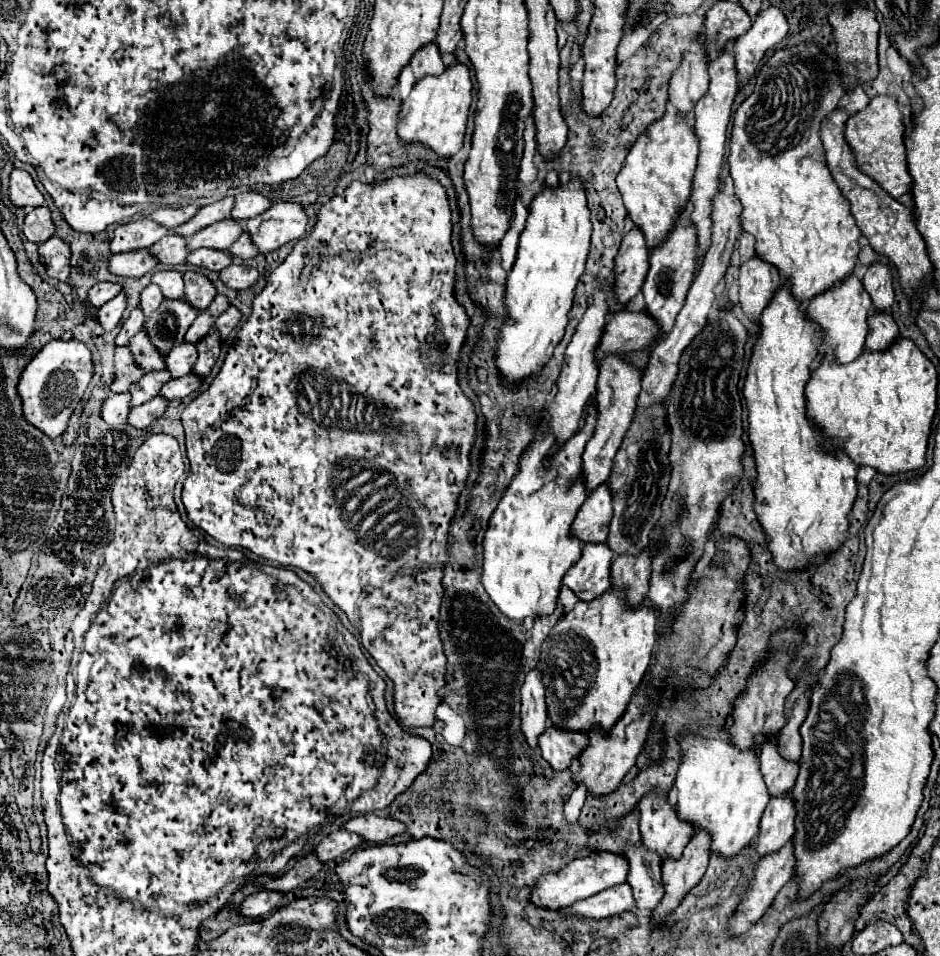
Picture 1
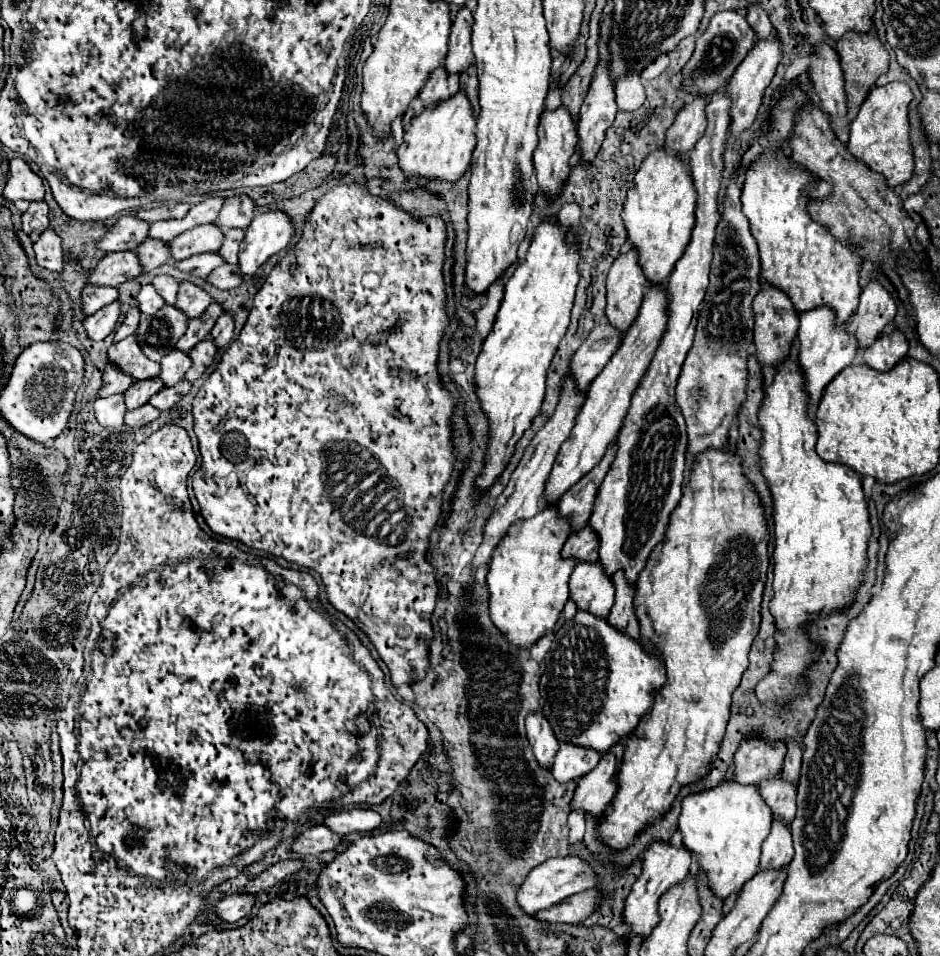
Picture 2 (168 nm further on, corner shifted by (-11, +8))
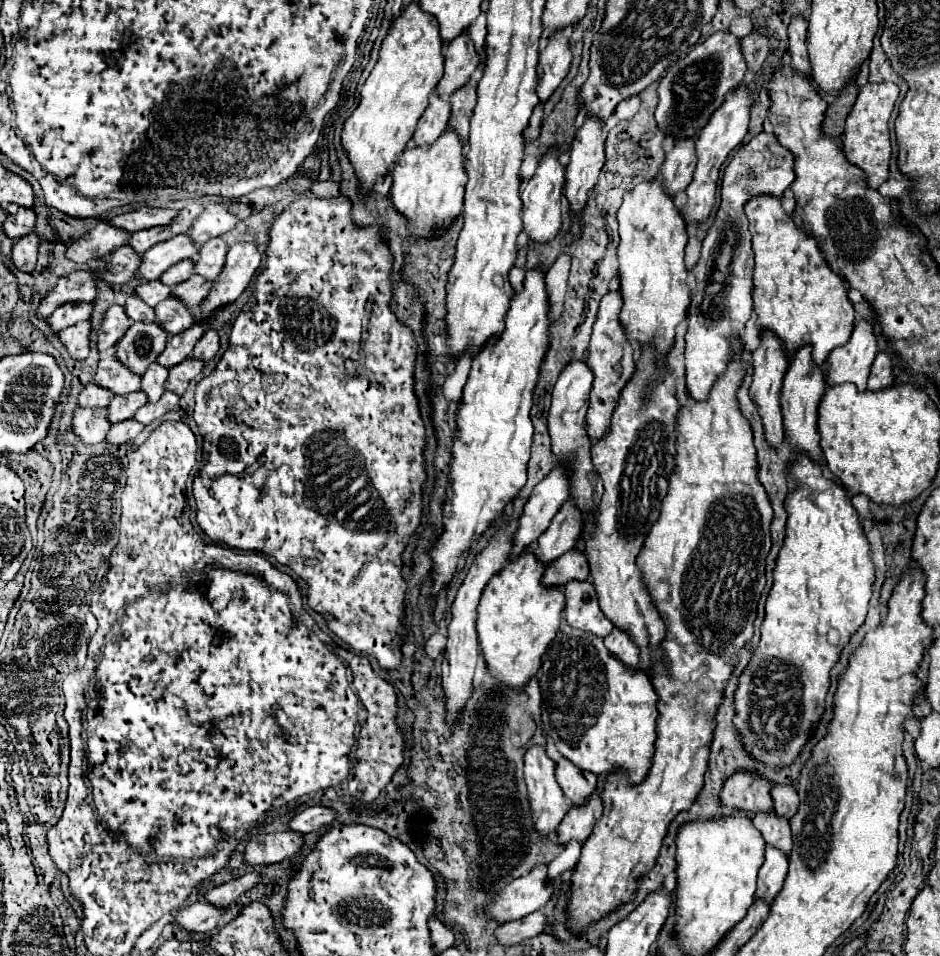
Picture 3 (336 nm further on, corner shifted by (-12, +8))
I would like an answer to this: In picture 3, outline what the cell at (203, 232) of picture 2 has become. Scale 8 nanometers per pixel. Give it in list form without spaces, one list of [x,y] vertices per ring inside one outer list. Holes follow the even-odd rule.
[[[179,235],[179,237],[171,237],[171,241],[163,241],[159,245],[153,245],[141,257],[143,257],[143,263],[139,265],[137,279],[155,281],[171,265],[175,265],[183,259],[195,259],[197,257],[197,247],[191,243],[191,239],[187,235],[185,237]]]

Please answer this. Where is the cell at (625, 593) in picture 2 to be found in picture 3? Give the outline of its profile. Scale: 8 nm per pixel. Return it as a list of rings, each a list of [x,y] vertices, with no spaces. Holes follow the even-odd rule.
[[[613,629],[613,633],[609,637],[605,637],[603,641],[605,641],[611,657],[615,657],[617,661],[623,661],[623,665],[627,665],[627,669],[635,669],[639,665],[639,649],[623,631]]]

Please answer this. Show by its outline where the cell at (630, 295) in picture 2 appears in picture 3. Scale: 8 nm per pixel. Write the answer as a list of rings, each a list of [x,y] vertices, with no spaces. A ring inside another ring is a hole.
[[[619,291],[607,293],[601,299],[597,321],[593,325],[593,335],[587,351],[587,367],[593,371],[593,387],[589,393],[589,411],[587,411],[587,433],[591,441],[601,441],[611,427],[611,415],[615,411],[615,405],[619,401],[621,389],[627,385],[627,381],[635,373],[635,363],[633,363],[633,349],[623,335],[623,327],[619,321],[619,311],[621,311],[621,295]]]

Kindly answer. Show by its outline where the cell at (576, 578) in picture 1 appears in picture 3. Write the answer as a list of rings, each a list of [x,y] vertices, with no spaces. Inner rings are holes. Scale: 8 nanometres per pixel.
[[[571,581],[565,587],[565,597],[565,619],[573,629],[595,633],[597,637],[607,637],[611,633],[613,625],[603,617],[595,587],[589,581]]]

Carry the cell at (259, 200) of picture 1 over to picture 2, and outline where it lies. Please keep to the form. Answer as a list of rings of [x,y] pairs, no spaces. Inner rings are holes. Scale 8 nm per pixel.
[[[248,195],[226,197],[226,203],[220,211],[216,225],[220,225],[222,229],[228,229],[228,227],[246,229],[246,225],[250,225],[250,221],[254,219],[256,213],[258,213],[258,207],[256,207],[254,199],[250,199]]]

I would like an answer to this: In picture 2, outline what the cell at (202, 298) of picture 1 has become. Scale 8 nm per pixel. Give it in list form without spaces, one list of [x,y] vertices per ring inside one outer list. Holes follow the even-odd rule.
[[[184,281],[184,283],[180,285],[176,307],[182,309],[190,319],[192,319],[192,317],[200,317],[210,303],[212,303],[212,297],[210,297],[210,293],[204,291],[202,287],[198,287],[198,285],[190,283],[190,281]]]

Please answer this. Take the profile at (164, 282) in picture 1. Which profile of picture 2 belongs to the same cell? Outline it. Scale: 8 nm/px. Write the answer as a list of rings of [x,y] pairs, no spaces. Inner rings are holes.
[[[158,275],[152,279],[152,285],[158,289],[158,293],[164,297],[166,303],[174,303],[174,297],[178,297],[178,285],[180,281],[170,275]]]

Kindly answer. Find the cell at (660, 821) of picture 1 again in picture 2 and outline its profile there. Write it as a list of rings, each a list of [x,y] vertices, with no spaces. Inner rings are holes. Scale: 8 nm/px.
[[[652,841],[644,853],[644,865],[642,865],[642,875],[638,877],[638,881],[632,885],[632,891],[626,899],[626,907],[624,907],[624,921],[632,925],[628,937],[632,935],[640,935],[642,939],[650,935],[650,931],[654,929],[654,925],[658,923],[658,899],[660,895],[680,883],[688,871],[690,871],[690,861],[692,861],[692,855],[690,851],[680,845],[672,845],[670,841]]]

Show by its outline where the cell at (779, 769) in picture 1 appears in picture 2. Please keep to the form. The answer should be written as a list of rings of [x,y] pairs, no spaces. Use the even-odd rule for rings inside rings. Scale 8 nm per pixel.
[[[778,773],[778,777],[774,777],[774,781],[762,781],[760,793],[762,793],[764,801],[768,803],[768,807],[772,809],[774,817],[782,817],[788,823],[794,819],[796,793],[798,793],[796,783],[782,779],[782,775]]]

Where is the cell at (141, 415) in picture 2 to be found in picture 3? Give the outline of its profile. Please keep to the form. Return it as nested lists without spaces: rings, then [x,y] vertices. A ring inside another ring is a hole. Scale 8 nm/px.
[[[133,419],[129,421],[121,421],[121,423],[115,423],[111,425],[111,429],[107,431],[107,437],[105,437],[105,443],[109,445],[121,445],[121,443],[127,443],[131,441],[133,437],[137,437],[145,427]]]

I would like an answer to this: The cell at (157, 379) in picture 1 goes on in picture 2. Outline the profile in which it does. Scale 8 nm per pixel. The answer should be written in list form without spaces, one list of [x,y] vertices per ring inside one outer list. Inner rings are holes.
[[[152,377],[150,381],[134,381],[130,385],[130,389],[124,393],[126,395],[126,407],[128,411],[138,409],[140,405],[148,403],[152,395],[156,395],[162,389],[162,379],[160,377]]]

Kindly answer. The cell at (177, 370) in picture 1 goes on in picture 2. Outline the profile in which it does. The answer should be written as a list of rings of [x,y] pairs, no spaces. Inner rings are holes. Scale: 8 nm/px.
[[[172,349],[164,359],[162,359],[162,373],[158,375],[166,387],[176,385],[180,379],[184,379],[186,371],[190,369],[190,353],[182,353],[180,349]]]

